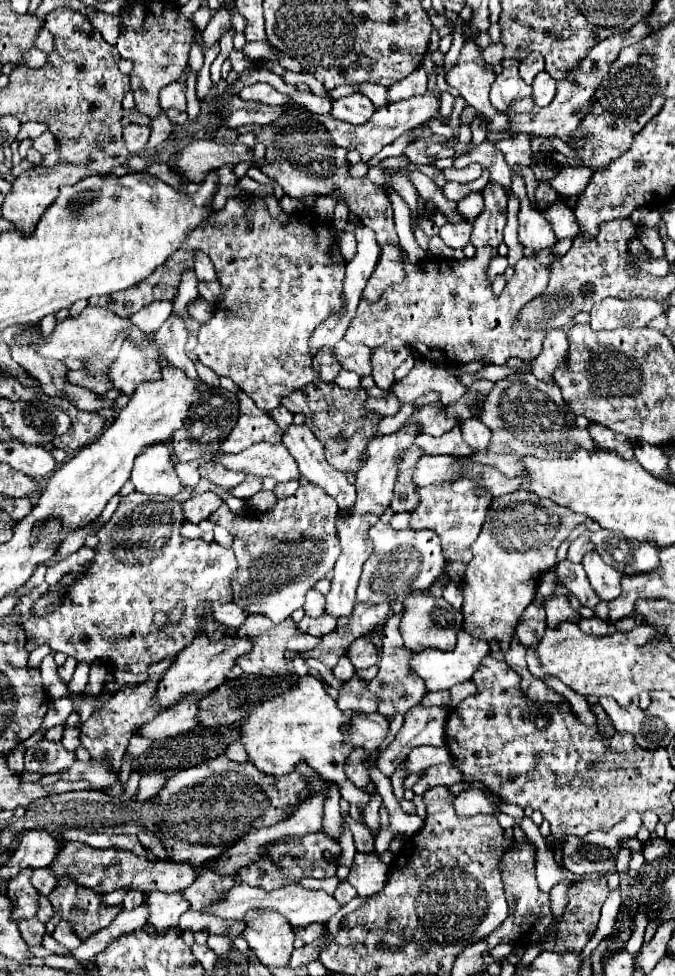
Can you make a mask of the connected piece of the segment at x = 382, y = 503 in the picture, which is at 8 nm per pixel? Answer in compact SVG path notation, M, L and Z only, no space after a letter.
M419 424L403 426L395 434L389 436L377 436L369 442L365 450L365 460L359 472L355 474L355 488L357 488L357 500L351 508L343 508L337 512L337 532L341 540L341 554L335 562L335 576L331 580L331 590L325 596L327 606L325 612L341 618L341 616L351 616L353 606L355 606L355 590L357 582L361 576L361 568L367 562L369 554L373 552L373 542L367 536L367 530L379 520L383 510L389 506L391 496L393 496L393 486L397 480L397 466L401 462L401 454L415 442L419 434Z

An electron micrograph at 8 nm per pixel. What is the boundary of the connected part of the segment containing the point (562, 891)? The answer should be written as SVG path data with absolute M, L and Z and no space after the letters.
M567 882L557 884L551 890L551 902L553 902L553 914L555 916L561 916L563 914L563 906L565 906L565 900L567 900L567 890L569 890L569 884Z

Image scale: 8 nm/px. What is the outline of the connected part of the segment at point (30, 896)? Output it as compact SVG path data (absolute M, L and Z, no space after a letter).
M19 872L17 876L13 876L9 880L7 886L9 898L13 902L13 918L21 920L21 918L31 918L33 914L37 914L37 890L31 884L31 874L29 872Z

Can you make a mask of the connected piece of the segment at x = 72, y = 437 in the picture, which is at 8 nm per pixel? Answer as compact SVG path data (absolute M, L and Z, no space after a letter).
M47 396L40 397L40 401L43 404L53 404L63 409L69 416L71 416L71 428L61 436L61 438L55 438L53 440L53 446L67 452L67 454L73 454L77 450L81 450L83 446L87 446L89 442L95 442L107 420L99 414L91 414L91 412L83 412L79 408L75 408L73 404L69 404L66 399L50 398Z

